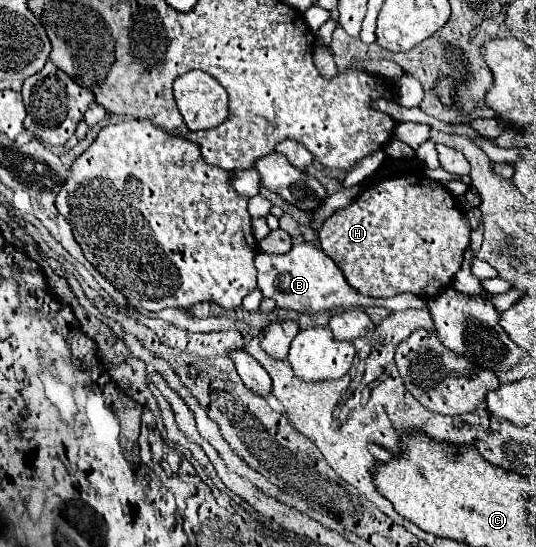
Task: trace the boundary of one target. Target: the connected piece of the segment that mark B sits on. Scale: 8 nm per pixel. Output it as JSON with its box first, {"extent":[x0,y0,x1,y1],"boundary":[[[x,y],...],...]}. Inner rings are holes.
{"extent":[255,243,427,313],"boundary":[[[301,243],[301,245],[293,245],[289,253],[285,255],[269,255],[269,253],[257,253],[255,255],[255,269],[259,275],[259,289],[263,291],[265,297],[273,297],[277,301],[279,307],[283,309],[293,309],[293,311],[305,311],[305,313],[319,313],[319,311],[327,311],[327,309],[335,309],[335,307],[387,307],[391,311],[403,311],[409,307],[425,307],[427,301],[417,297],[417,295],[409,295],[409,293],[401,293],[393,299],[369,299],[357,291],[353,291],[347,283],[345,277],[341,275],[339,267],[315,245],[311,243]]]}

